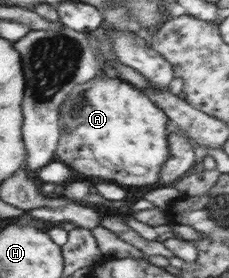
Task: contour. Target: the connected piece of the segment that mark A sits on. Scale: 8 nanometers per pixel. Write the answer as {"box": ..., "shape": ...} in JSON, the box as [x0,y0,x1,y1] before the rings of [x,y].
{"box":[56,75,169,186],"shape":[[[104,75],[76,88],[60,107],[61,135],[56,160],[94,179],[124,186],[158,186],[161,170],[169,160],[169,127],[166,111],[152,98],[124,79]]]}

